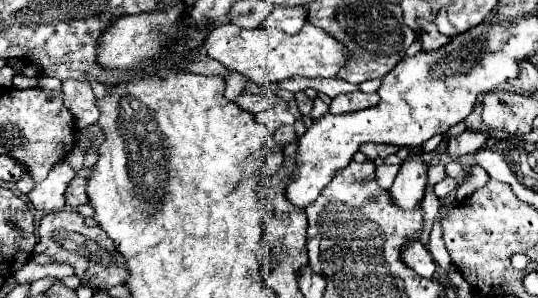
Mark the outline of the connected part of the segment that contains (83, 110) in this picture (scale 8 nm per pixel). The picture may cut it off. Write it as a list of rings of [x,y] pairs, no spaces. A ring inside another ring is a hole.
[[[77,80],[63,82],[61,92],[65,98],[65,106],[75,116],[75,122],[79,128],[85,128],[85,126],[97,122],[99,108],[95,104],[95,96],[91,92],[89,82],[77,82]]]

